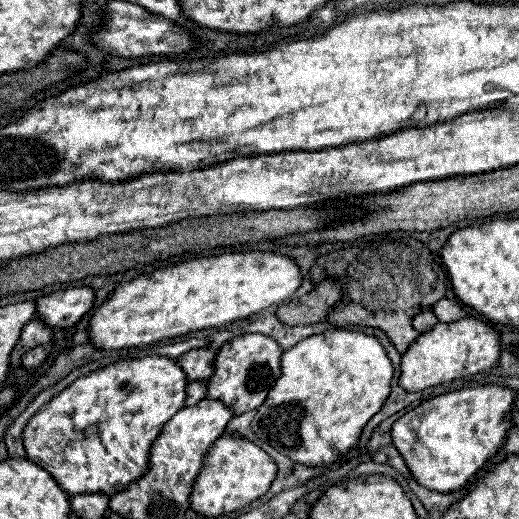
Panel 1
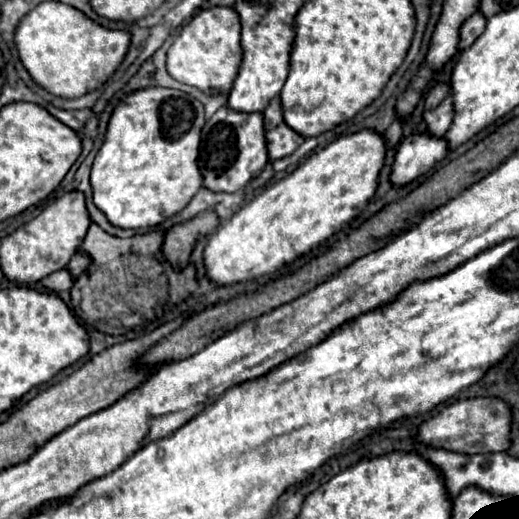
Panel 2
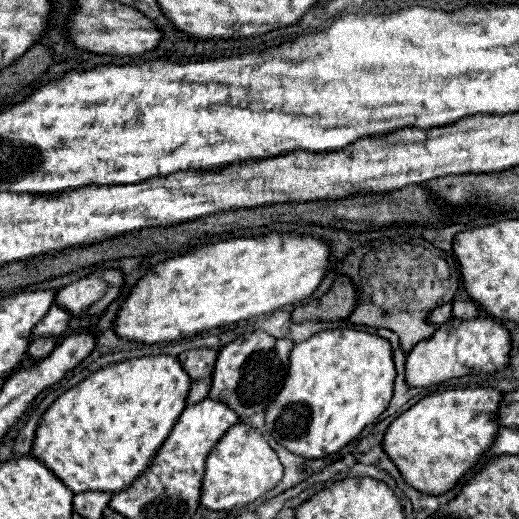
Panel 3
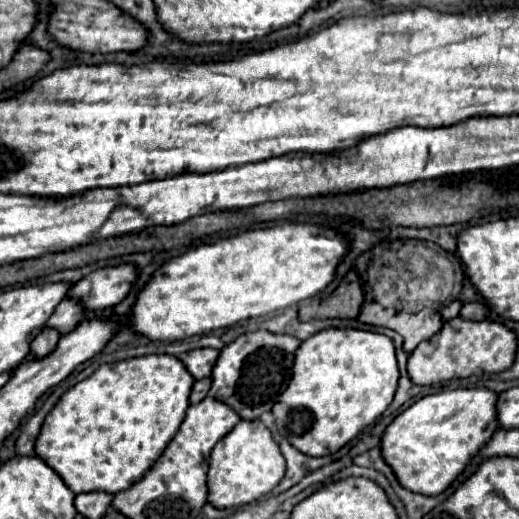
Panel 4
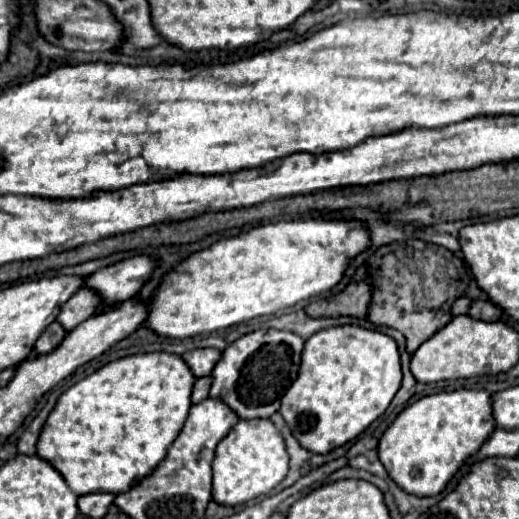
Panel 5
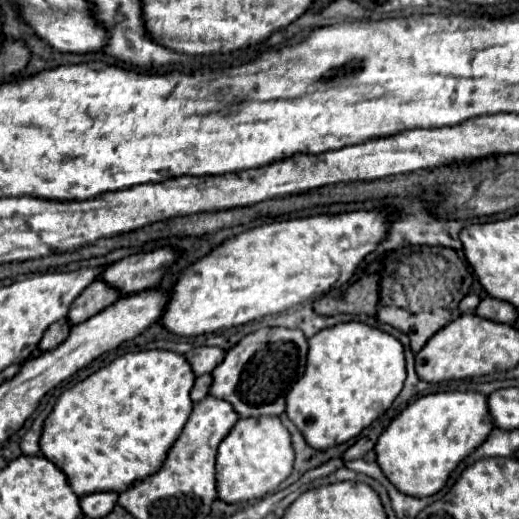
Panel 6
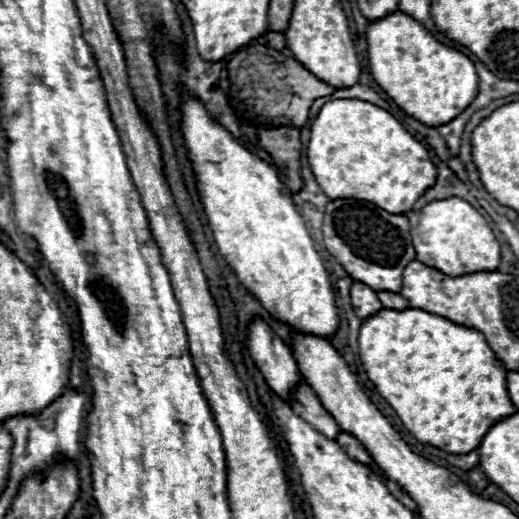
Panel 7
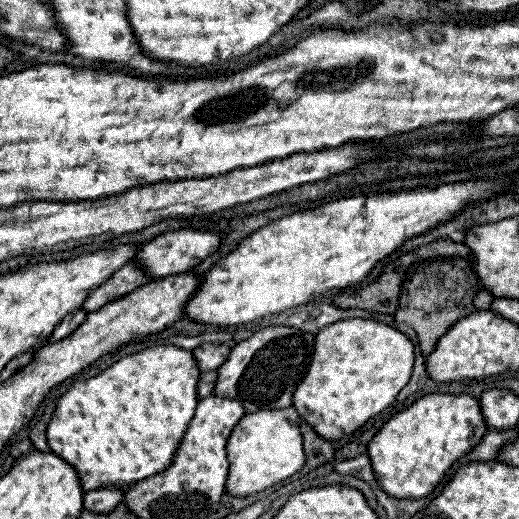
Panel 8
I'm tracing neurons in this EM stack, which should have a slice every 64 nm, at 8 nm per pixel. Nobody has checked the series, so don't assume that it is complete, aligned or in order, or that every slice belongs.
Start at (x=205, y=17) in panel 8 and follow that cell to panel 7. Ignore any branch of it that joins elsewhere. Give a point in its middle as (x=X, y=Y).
(x=12, y=346)

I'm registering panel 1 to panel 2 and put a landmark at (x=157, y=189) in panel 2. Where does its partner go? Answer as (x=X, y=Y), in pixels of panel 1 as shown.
(x=331, y=362)

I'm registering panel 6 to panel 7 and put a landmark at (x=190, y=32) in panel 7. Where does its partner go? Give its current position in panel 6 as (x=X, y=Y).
(x=494, y=218)

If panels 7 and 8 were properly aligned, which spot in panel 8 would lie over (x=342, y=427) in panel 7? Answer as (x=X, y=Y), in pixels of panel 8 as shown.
(x=83, y=321)

